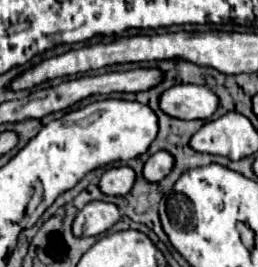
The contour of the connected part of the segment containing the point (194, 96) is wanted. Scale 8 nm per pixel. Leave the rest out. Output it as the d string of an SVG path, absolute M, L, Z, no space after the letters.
M174 85L160 95L160 109L176 119L208 119L218 97L204 85Z

